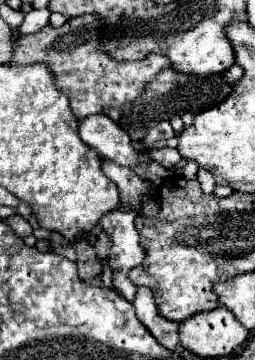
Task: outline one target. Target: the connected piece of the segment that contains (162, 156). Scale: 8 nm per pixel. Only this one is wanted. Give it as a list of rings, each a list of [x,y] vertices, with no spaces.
[[[161,147],[161,149],[151,149],[149,151],[151,159],[161,163],[165,169],[171,169],[177,161],[181,161],[181,153],[177,153],[177,149],[173,147]]]

